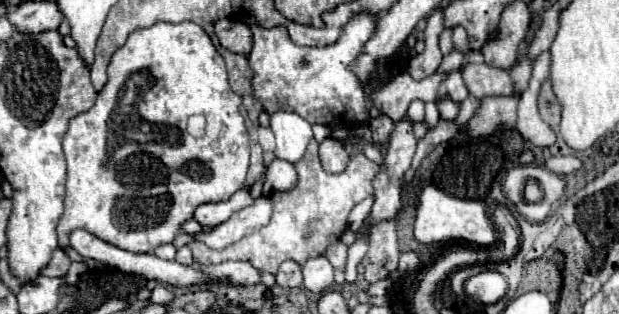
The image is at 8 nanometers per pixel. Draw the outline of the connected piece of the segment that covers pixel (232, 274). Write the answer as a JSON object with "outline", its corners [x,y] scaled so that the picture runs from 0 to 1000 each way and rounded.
{"outline":[[[355,838],[355,844],[320,844],[310,850],[326,857],[339,889],[368,889],[378,908],[414,908],[420,895],[420,863],[404,838]]]}

